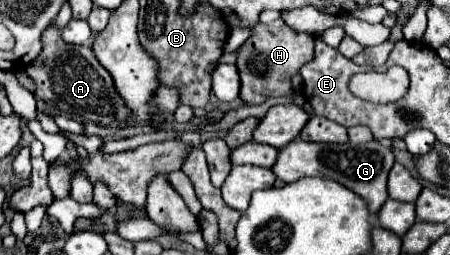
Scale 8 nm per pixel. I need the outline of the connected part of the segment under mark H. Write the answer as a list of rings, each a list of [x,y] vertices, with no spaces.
[[[280,18],[270,24],[256,22],[254,26],[248,26],[248,30],[252,36],[236,50],[236,68],[242,80],[240,98],[246,104],[262,104],[270,96],[290,94],[292,76],[296,76],[302,64],[314,56],[314,36],[290,30],[290,26],[286,26]]]

